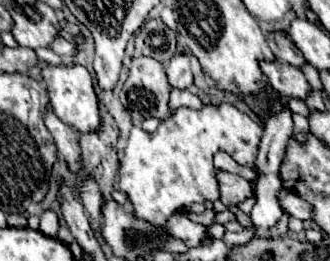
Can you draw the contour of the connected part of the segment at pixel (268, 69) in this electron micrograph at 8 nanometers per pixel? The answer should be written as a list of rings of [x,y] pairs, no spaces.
[[[261,60],[261,72],[265,74],[267,82],[281,94],[281,96],[295,96],[295,98],[307,98],[311,92],[309,82],[305,80],[303,72],[291,64],[281,64],[279,60],[265,62]]]

